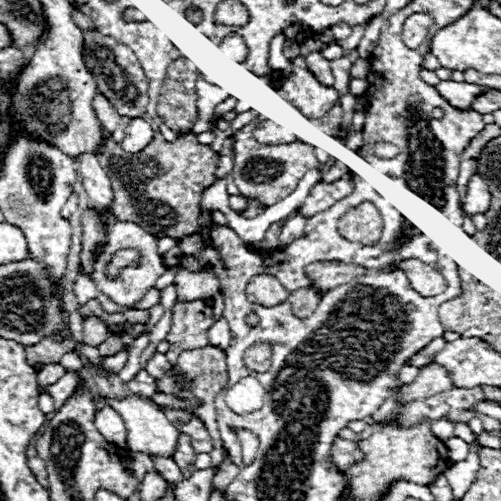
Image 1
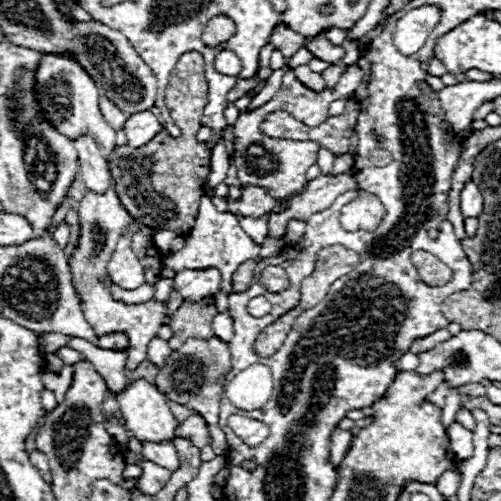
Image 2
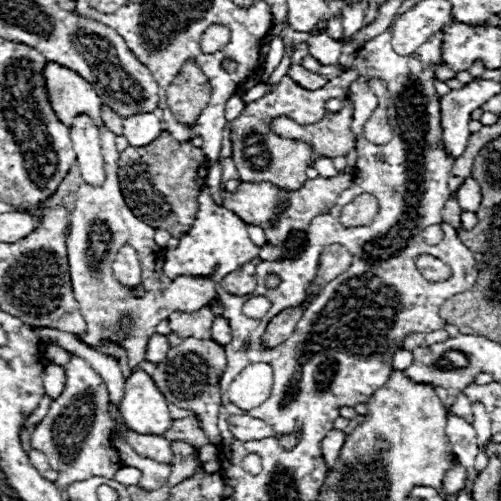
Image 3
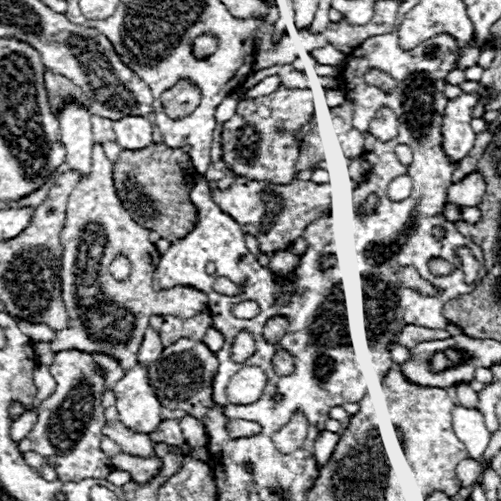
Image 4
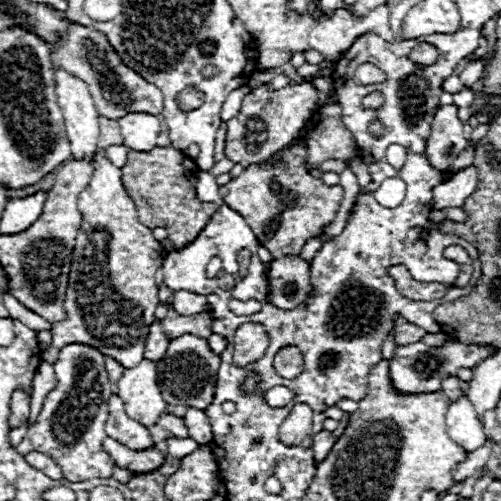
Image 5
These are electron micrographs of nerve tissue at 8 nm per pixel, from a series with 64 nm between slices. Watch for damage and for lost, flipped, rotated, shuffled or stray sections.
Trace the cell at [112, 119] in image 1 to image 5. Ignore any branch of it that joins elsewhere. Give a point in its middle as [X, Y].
[110, 134]

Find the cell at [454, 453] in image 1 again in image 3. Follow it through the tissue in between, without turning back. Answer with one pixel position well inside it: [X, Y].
[460, 434]

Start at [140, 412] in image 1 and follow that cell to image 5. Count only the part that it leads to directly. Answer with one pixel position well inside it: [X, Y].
[138, 387]

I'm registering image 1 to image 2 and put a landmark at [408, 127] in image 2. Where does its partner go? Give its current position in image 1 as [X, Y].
[412, 121]

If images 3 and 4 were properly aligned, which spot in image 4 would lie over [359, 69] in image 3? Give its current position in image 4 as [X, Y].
[363, 68]

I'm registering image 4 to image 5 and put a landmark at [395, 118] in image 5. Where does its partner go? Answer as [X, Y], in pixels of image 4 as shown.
[401, 116]

